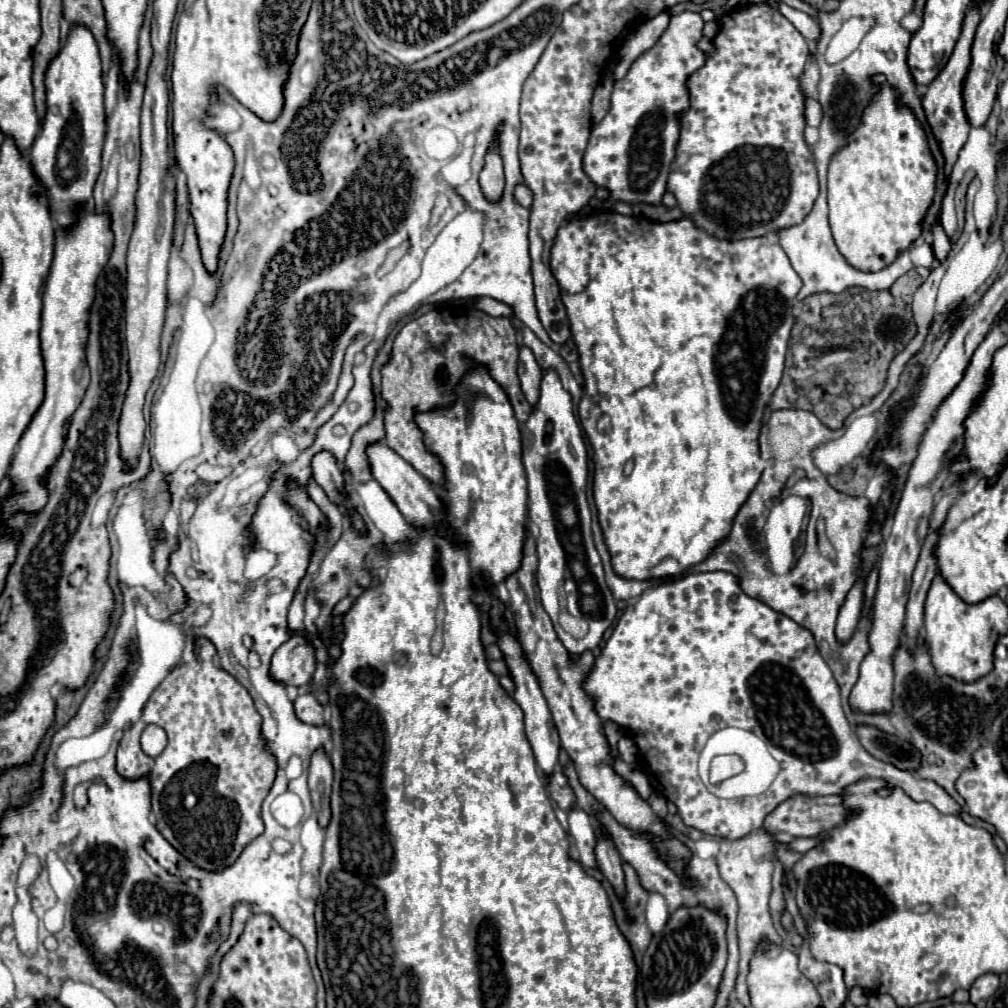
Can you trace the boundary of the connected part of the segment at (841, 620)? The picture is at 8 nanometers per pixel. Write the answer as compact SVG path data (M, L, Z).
M859 578L857 584L851 588L851 592L847 594L845 598L845 604L839 612L839 618L837 618L837 628L835 628L835 634L837 634L837 640L849 640L855 626L857 626L857 620L859 620L859 614L861 614L861 604L863 604L863 588L865 588L865 580Z

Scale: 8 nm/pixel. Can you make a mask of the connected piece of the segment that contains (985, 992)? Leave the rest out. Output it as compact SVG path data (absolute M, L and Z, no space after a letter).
M983 974L983 976L979 976L975 982L973 982L973 986L971 986L971 1002L975 1004L975 1002L979 1002L979 1000L987 1000L995 990L997 990L997 986L999 986L999 976L997 974Z

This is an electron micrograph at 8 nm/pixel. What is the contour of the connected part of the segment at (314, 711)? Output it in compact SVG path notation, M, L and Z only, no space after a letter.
M299 694L295 698L295 714L305 724L323 724L323 706L315 700L313 694Z

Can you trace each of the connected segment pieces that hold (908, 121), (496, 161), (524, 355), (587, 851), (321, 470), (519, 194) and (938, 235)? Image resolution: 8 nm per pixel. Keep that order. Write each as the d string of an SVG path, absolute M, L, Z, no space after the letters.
M883 74L871 76L877 86L859 124L829 164L829 226L839 252L861 272L887 268L921 236L921 224L935 198L937 164L923 126L913 110L889 86Z
M491 142L487 154L485 154L485 166L479 174L479 186L487 200L499 202L505 188L505 176L503 176L503 160L499 154L499 144Z
M527 346L519 348L519 380L521 380L521 390L527 398L527 402L533 406L537 402L537 390L541 384L541 368L533 356L533 352Z
M573 808L569 812L569 836L573 838L573 844L579 852L579 860L587 868L597 868L595 860L595 826L591 822L591 816L585 810Z
M319 450L311 460L311 468L317 484L325 490L329 500L333 500L337 506L343 504L345 496L343 492L339 492L343 490L343 472L337 466L335 456L329 450Z
M517 184L517 188L515 188L515 200L517 200L521 206L529 208L529 206L531 206L531 200L533 200L533 194L531 194L531 190L529 190L525 184Z
M937 224L937 226L933 228L933 252L935 252L935 258L937 258L939 262L945 262L949 250L951 250L951 242L949 242L949 238L945 236L941 224Z

